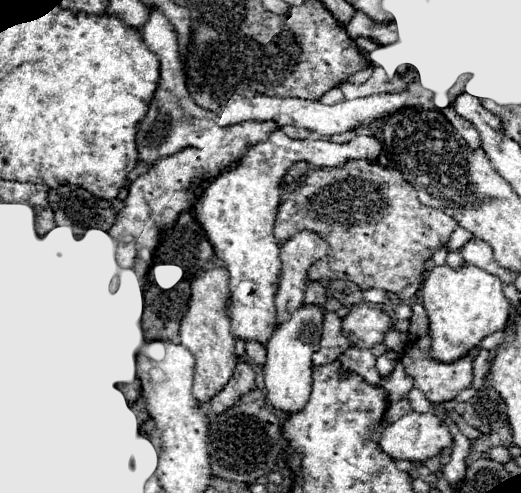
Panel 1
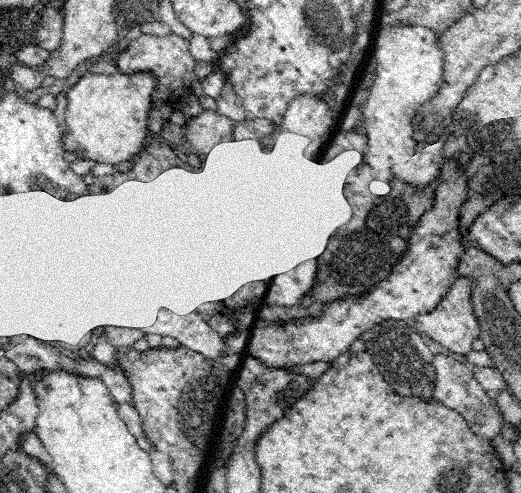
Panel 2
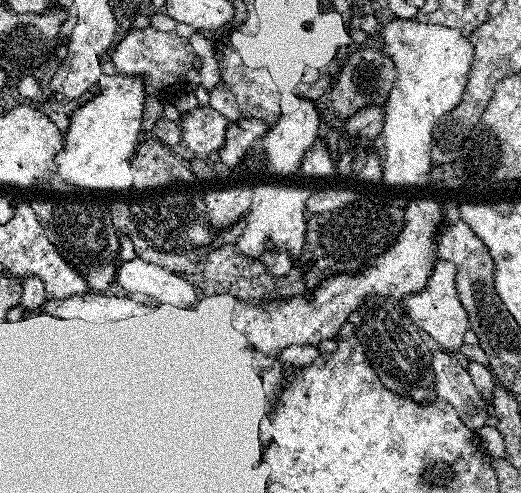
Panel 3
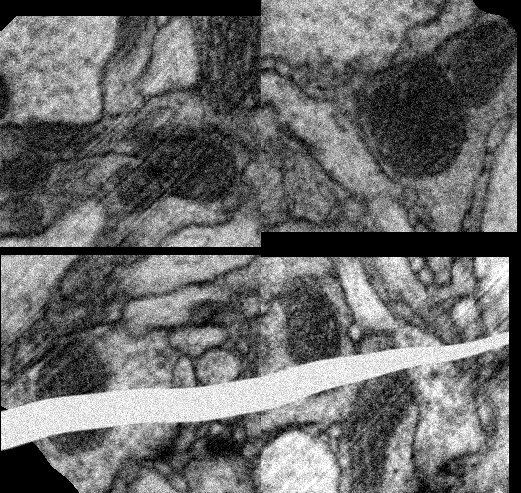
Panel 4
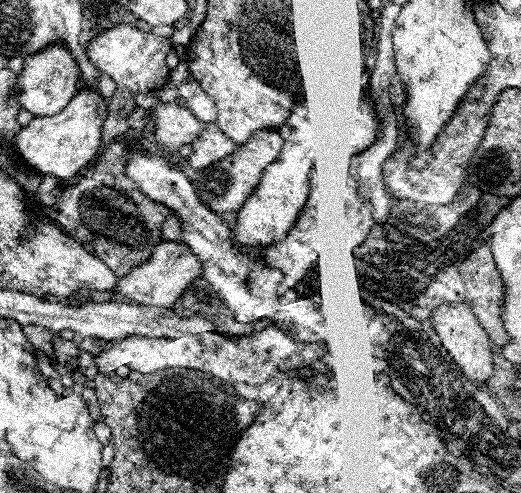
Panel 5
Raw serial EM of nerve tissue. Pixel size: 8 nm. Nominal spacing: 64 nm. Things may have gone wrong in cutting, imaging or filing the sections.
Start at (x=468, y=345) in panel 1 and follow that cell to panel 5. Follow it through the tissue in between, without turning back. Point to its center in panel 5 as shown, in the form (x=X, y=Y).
(x=64, y=144)

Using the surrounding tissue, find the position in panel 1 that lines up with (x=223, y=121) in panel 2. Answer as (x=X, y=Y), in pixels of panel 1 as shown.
(x=362, y=342)

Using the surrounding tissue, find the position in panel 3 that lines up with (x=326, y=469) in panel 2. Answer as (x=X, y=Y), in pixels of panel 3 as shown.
(x=323, y=466)

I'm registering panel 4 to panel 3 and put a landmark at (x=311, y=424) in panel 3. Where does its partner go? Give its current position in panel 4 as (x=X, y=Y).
(x=334, y=28)

